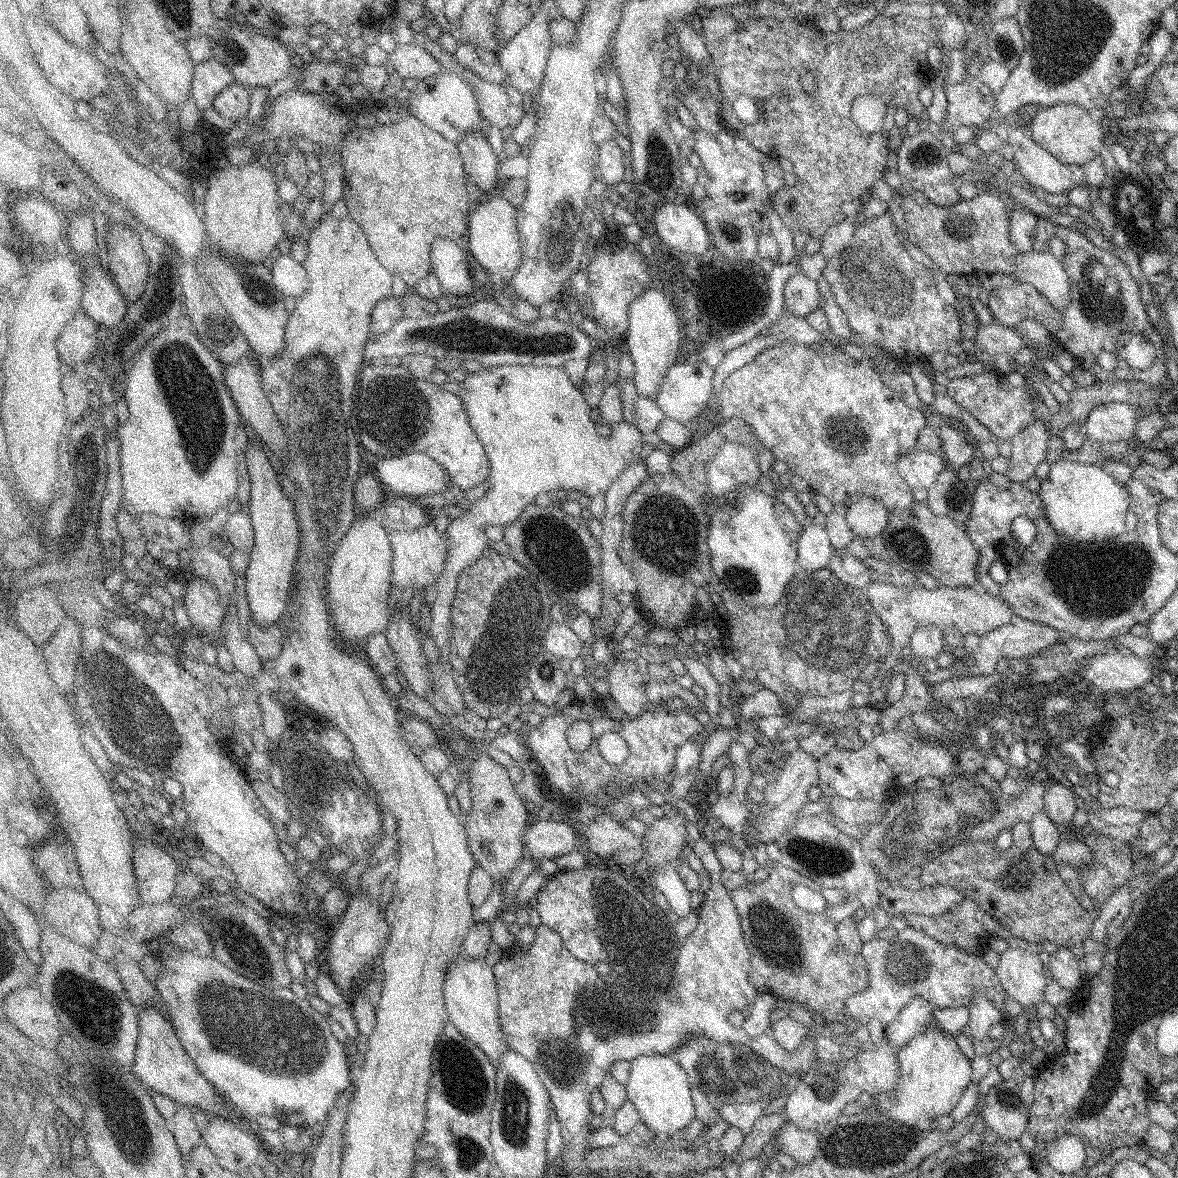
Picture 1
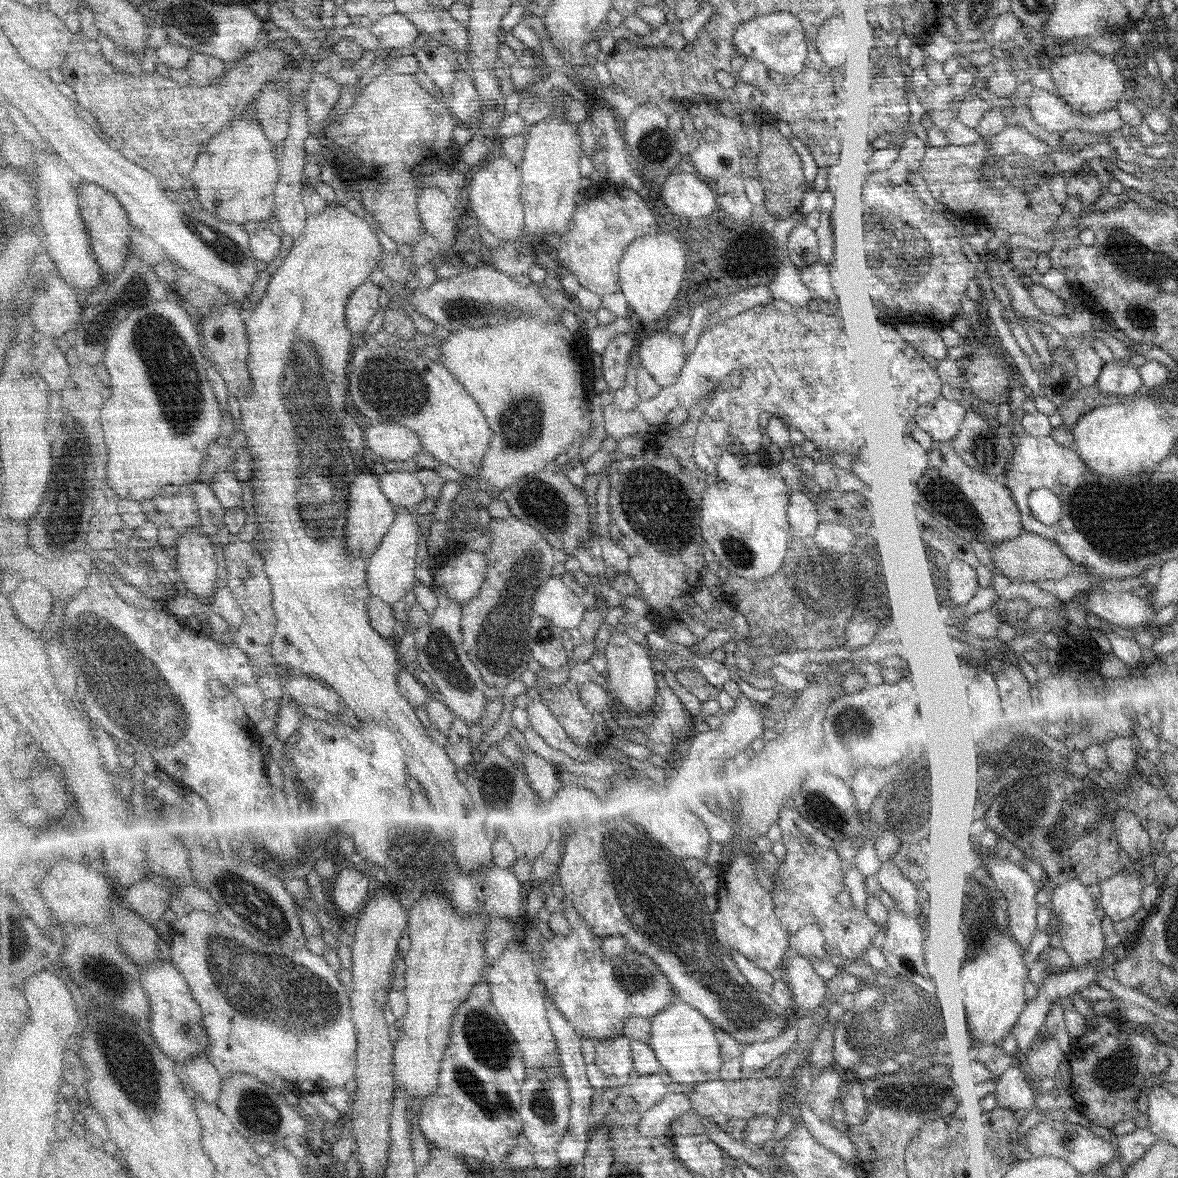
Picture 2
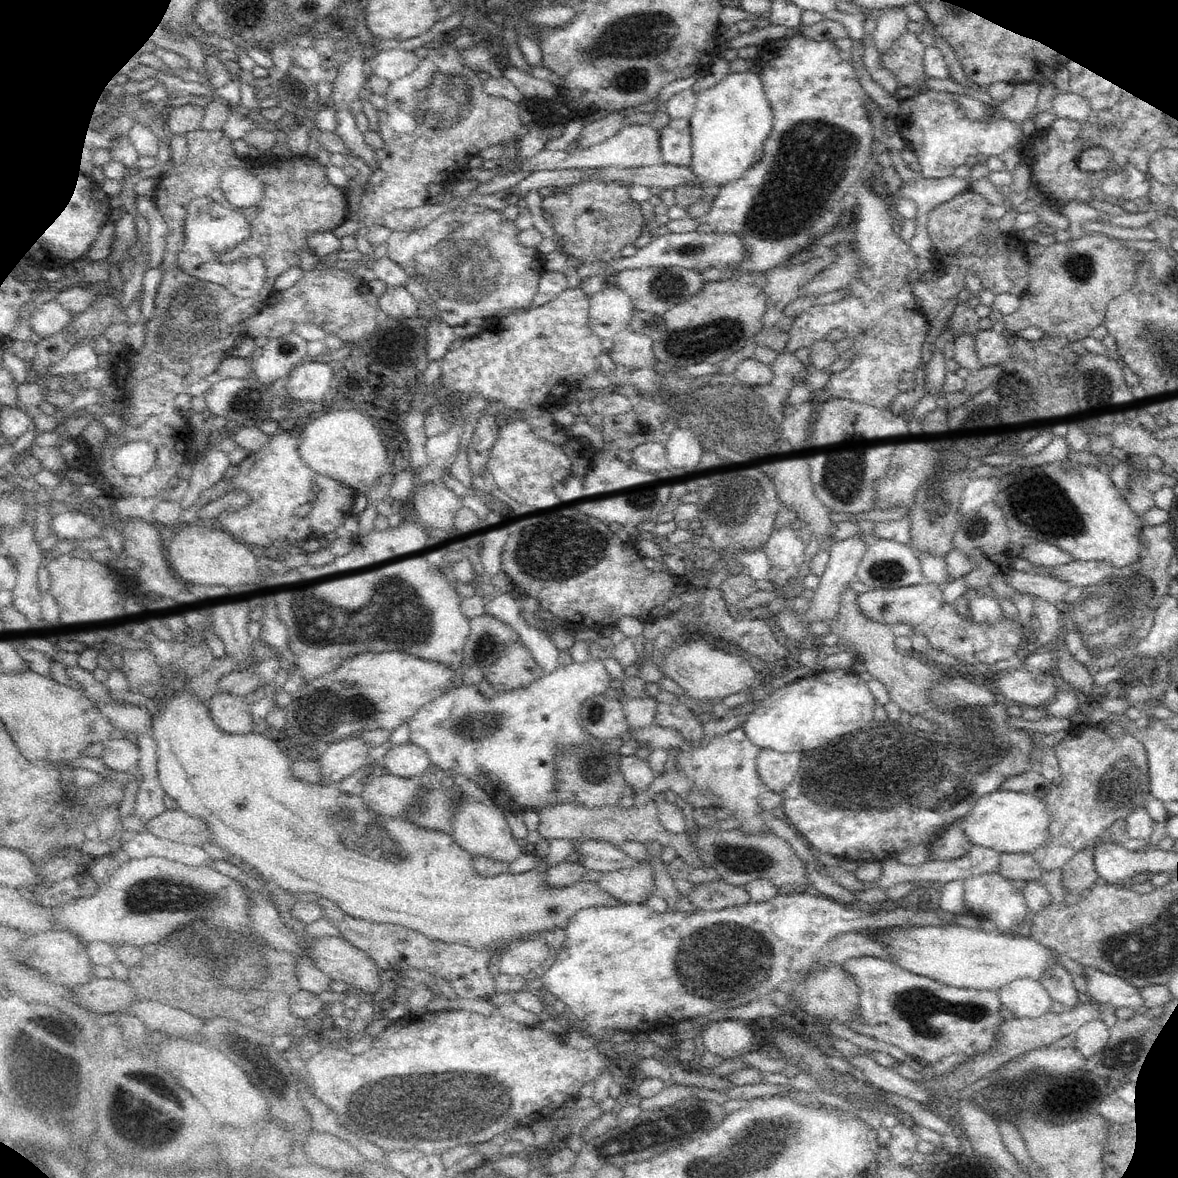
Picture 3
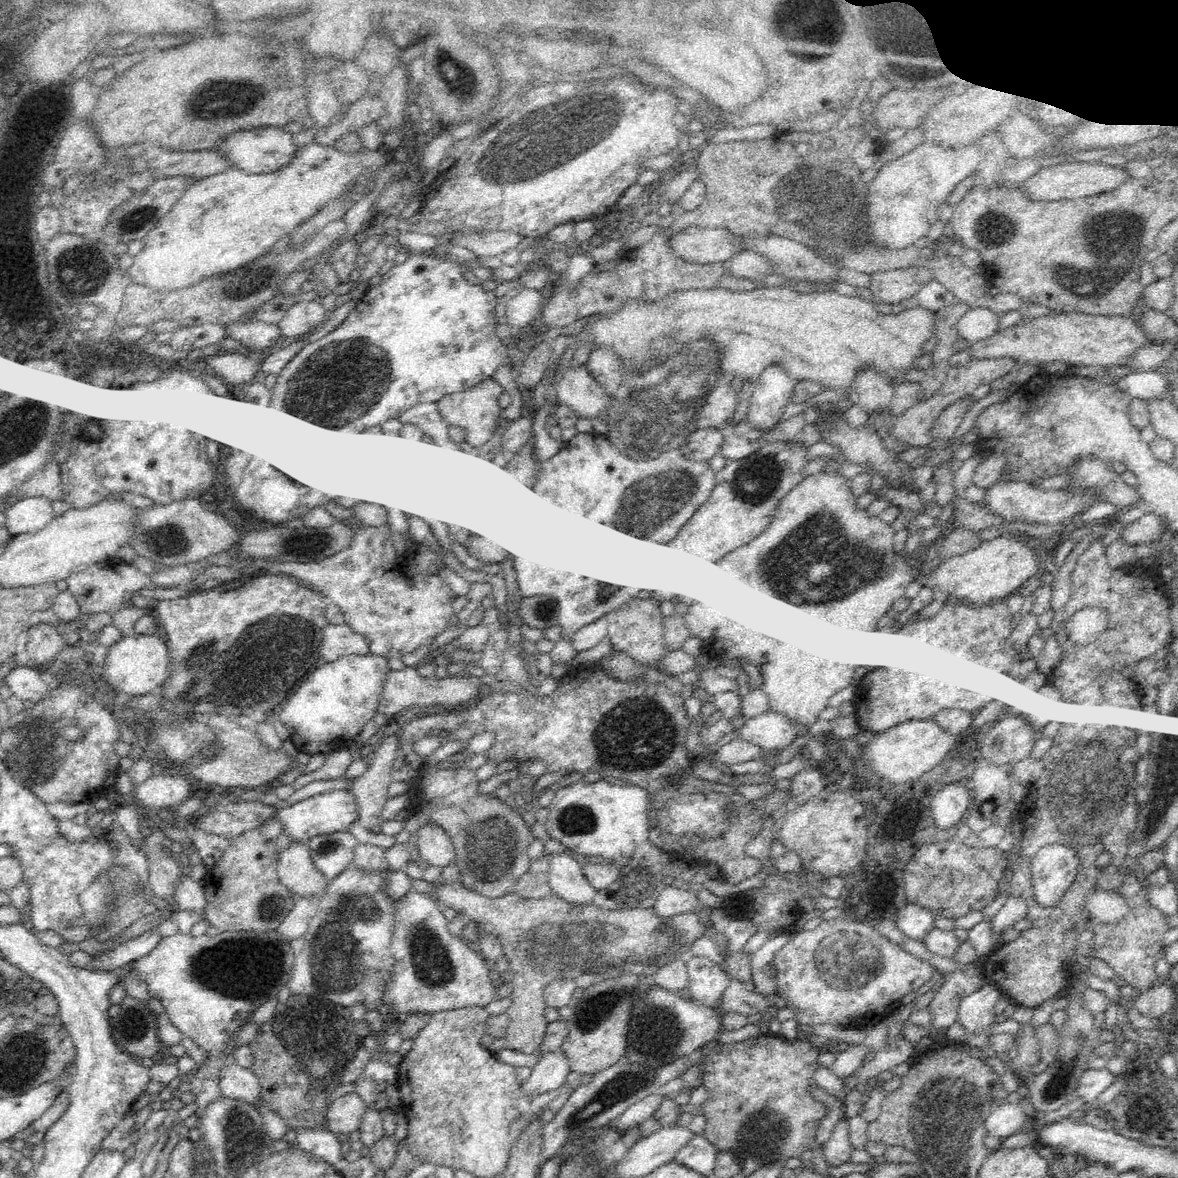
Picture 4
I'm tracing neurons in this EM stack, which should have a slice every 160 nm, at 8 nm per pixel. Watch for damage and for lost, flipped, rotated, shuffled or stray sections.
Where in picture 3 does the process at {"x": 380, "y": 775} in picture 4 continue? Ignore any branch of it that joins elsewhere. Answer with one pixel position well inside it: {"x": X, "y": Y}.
{"x": 845, "y": 556}

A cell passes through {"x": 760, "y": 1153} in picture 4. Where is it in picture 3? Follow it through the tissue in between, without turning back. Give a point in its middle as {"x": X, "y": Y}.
{"x": 595, "y": 222}

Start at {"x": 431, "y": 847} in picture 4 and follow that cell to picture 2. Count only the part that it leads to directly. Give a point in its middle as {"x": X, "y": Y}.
{"x": 704, "y": 757}

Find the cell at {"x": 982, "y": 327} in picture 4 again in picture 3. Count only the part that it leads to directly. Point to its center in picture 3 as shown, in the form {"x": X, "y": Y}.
{"x": 121, "y": 754}

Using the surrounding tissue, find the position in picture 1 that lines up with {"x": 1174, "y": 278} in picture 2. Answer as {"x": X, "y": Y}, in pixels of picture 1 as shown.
{"x": 1151, "y": 333}

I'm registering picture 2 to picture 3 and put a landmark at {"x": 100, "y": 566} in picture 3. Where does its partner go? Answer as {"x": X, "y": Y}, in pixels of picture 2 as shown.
{"x": 435, "y": 107}

